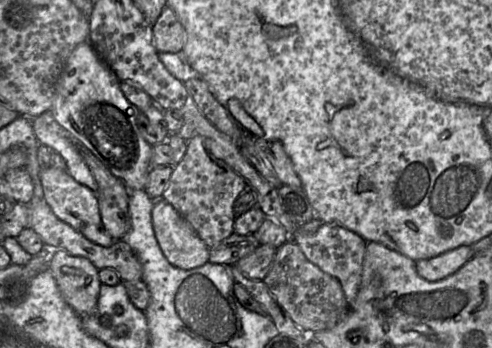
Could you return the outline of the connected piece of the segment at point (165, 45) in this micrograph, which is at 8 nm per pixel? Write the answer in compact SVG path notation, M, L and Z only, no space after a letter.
M166 5L151 28L157 52L181 53L185 30L172 8Z

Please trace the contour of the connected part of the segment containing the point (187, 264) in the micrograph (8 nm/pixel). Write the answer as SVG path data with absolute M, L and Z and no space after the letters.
M162 198L154 202L152 225L161 251L171 265L190 270L209 262L210 249L191 225Z

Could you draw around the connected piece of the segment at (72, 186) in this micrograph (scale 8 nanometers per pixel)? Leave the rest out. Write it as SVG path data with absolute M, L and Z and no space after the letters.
M42 168L40 180L44 199L60 220L69 224L95 244L109 247L115 242L103 226L96 193L74 180L67 171L57 168Z

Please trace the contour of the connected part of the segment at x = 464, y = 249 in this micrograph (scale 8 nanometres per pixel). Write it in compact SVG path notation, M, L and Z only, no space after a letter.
M461 245L436 257L416 261L420 277L433 282L457 272L475 255L471 245Z

